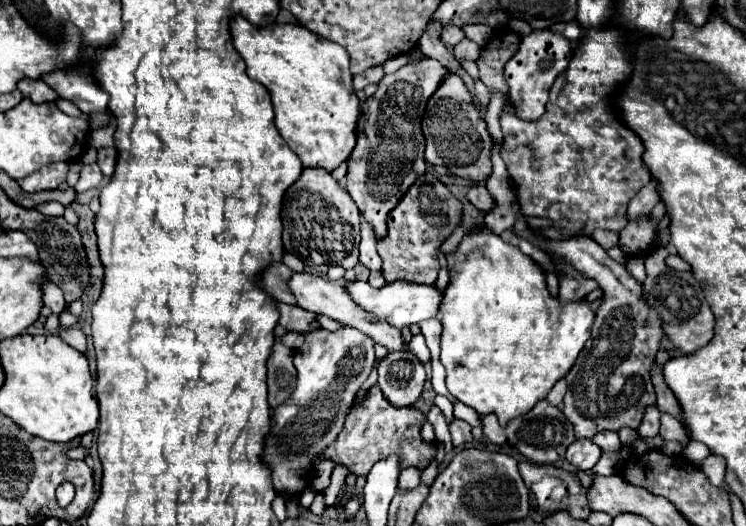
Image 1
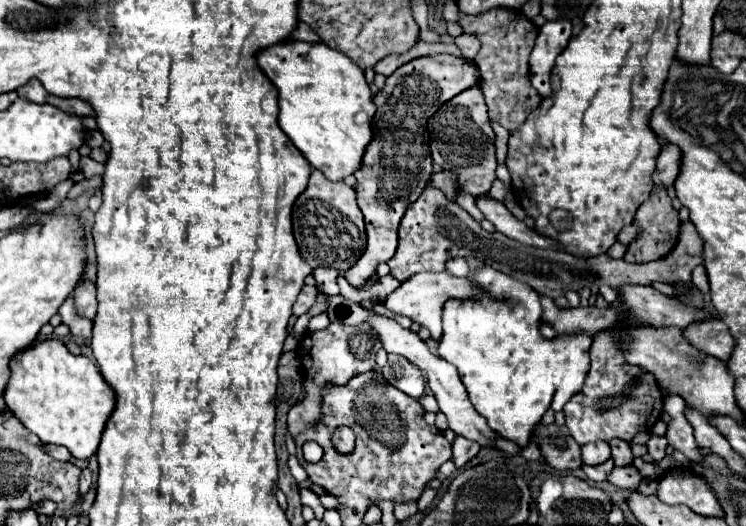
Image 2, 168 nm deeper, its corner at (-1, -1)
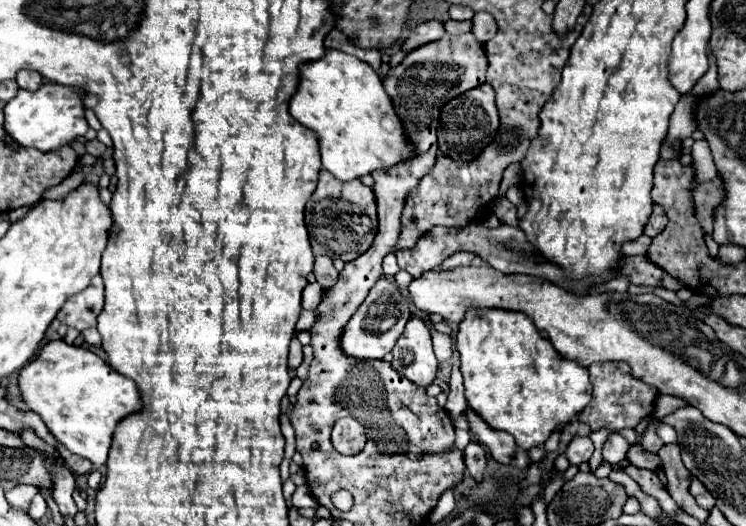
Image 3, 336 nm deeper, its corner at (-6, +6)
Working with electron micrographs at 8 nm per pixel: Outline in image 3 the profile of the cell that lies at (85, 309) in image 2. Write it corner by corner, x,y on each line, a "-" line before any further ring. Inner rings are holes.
96,275
88,285
88,289
70,297
62,305
62,309
58,311
58,319
64,325
74,327
82,333
84,329
96,327
96,317
100,315
102,307
104,307
104,283
102,277

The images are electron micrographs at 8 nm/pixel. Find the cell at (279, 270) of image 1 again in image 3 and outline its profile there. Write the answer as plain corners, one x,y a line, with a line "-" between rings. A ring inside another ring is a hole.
310,283
302,291
302,309
316,309
322,299
322,287
318,283

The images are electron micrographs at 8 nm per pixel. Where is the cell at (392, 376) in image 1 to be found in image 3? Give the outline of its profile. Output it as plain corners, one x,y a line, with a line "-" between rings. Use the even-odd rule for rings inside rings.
412,313
402,337
392,349
392,355
392,367
408,377
412,383
428,387
434,381
438,371
438,359
432,351
430,331
420,315

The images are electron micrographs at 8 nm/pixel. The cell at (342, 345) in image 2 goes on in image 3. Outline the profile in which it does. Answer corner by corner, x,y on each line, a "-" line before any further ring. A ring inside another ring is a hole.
382,277
370,289
364,303
358,307
358,311
348,321
348,325
346,325
344,333
342,333
342,339
340,339
342,349
352,357
382,359
396,345
396,339
402,335
408,317
410,317
408,299
402,295
400,287
394,281
388,281
386,277

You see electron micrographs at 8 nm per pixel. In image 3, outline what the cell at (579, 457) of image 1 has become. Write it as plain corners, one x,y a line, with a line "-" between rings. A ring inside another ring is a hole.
612,433
612,435
608,437
608,441
604,443
602,455
604,455
604,459
606,459
608,463
616,465
616,463
620,463
620,461
626,457
626,449
628,449
628,447
630,447
630,443
628,443
622,435

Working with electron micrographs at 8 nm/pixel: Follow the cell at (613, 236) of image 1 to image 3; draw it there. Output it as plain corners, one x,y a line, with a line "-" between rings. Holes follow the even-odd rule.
654,205
654,213
652,213
652,217
650,217
650,221
648,221
646,229
644,229
644,235
656,237
664,227
666,227
666,213
664,213
664,209
660,205

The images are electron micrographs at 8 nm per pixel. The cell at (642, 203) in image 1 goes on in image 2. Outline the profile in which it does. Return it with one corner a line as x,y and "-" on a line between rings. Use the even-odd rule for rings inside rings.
665,144
661,148
661,154
657,158
657,168
655,168
655,174
653,174
655,186
669,188
675,182
677,172
679,172
679,148

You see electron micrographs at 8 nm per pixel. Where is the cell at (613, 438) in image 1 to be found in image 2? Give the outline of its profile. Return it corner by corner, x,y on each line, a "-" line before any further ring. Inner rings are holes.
609,440
609,446
611,446
611,452
613,452
615,466
631,464
633,454
631,454
631,446
625,440

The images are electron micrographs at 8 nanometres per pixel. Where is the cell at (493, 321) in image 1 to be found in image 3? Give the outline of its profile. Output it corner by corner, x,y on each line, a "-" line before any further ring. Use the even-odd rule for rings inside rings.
488,309
480,313
468,311
466,321
460,323
456,335
456,349
462,359
460,371
464,375
468,405
490,425
490,429
514,435
518,447
526,451
544,445
544,441
556,429
568,425
590,403
592,385
588,369
578,365
576,361
560,357
558,351
552,347
552,343
540,337
538,329
524,313
502,311
502,309

